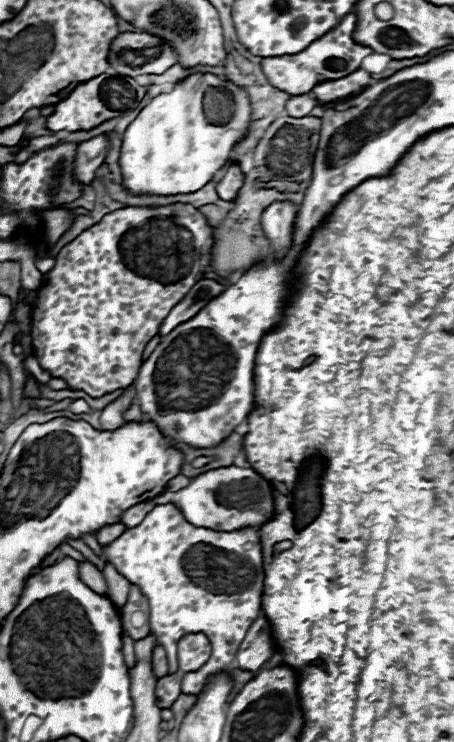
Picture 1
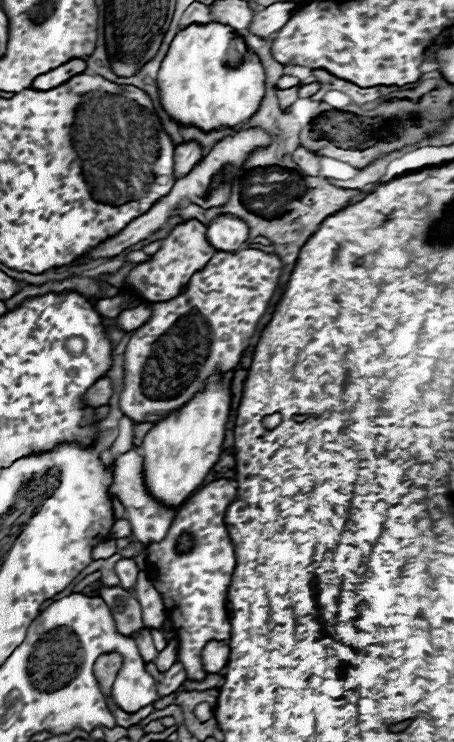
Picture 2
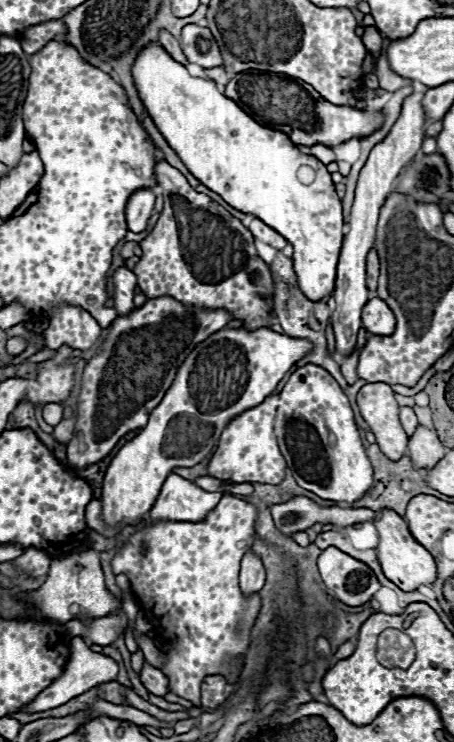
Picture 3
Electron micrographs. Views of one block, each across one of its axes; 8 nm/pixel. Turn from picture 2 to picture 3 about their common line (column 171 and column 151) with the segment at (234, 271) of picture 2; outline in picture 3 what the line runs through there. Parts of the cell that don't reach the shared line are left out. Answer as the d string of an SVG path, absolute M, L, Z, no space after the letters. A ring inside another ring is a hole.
M168 296L152 298L142 308L118 316L110 326L102 352L94 356L82 372L78 424L66 448L66 464L74 470L86 470L104 460L128 432L142 428L152 408L160 404L174 384L178 366L188 352L212 336L212 332L220 332L230 320L232 316L224 310L184 308L184 304Z

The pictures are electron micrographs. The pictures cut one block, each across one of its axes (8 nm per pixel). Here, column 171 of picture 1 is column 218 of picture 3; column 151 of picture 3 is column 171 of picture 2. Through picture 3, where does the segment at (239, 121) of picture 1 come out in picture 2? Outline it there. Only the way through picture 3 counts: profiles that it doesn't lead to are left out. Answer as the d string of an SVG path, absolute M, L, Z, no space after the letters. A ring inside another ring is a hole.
M190 24L180 30L158 72L158 88L166 112L184 126L212 130L250 118L264 96L264 68L244 38L228 24Z

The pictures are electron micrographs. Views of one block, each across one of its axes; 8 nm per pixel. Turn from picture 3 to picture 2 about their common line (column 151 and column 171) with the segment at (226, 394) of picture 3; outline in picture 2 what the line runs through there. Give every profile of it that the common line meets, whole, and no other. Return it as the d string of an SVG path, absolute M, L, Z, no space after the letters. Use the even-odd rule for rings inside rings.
M212 376L206 390L198 392L182 410L172 412L168 418L154 424L154 428L144 436L140 448L140 456L144 460L144 486L154 500L166 508L178 508L194 490L198 490L222 452L228 414L230 378L216 382L216 376Z

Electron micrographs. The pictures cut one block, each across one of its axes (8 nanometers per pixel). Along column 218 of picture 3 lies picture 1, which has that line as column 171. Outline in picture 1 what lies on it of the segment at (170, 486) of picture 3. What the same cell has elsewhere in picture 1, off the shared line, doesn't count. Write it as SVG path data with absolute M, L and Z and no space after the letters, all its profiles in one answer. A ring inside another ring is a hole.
M226 466L204 472L196 476L190 482L190 486L178 492L162 492L152 500L154 504L174 502L190 524L220 532L234 532L248 526L262 526L274 516L274 496L270 482L264 476L260 476L256 470L238 468L238 466L230 466L230 468Z

